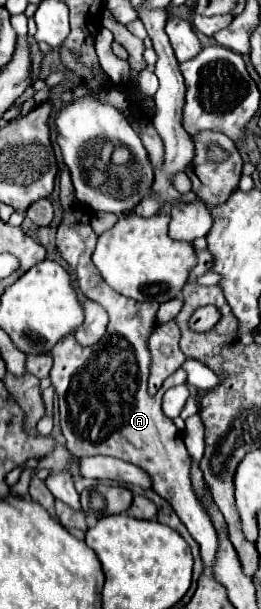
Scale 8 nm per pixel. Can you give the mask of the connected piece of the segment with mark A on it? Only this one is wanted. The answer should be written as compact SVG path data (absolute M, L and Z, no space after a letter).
M75 203L65 215L63 221L59 225L57 231L57 249L61 253L61 257L75 269L77 273L77 281L79 281L79 289L85 293L87 299L99 303L103 309L107 309L107 313L111 315L109 319L109 329L105 333L105 337L93 345L93 347L81 347L77 345L77 341L73 339L73 335L67 335L63 341L59 341L51 355L53 355L53 369L51 369L51 383L59 395L59 415L61 415L61 429L63 429L63 437L65 437L65 445L69 449L69 453L73 457L93 457L93 455L111 455L117 459L125 459L141 469L145 469L151 479L153 479L153 491L157 491L163 499L167 499L175 513L179 515L179 519L183 521L183 525L187 527L187 531L191 533L191 537L199 543L201 547L201 559L207 567L211 567L213 557L217 553L217 535L213 529L213 523L209 521L209 517L205 515L205 509L201 509L199 499L195 497L193 489L191 489L191 479L189 479L189 467L191 467L191 457L185 449L185 443L181 439L181 433L177 431L177 427L173 425L173 421L169 417L165 417L162 411L163 393L169 387L181 385L185 383L185 371L175 371L171 373L165 383L161 385L161 389L155 395L149 395L147 391L147 379L149 379L149 365L151 365L151 357L149 357L149 345L147 339L155 329L155 315L159 309L157 301L133 301L127 299L123 295L119 295L97 273L91 255L97 243L97 235L93 233L91 225L89 225L89 217L91 217L91 209L87 205Z

